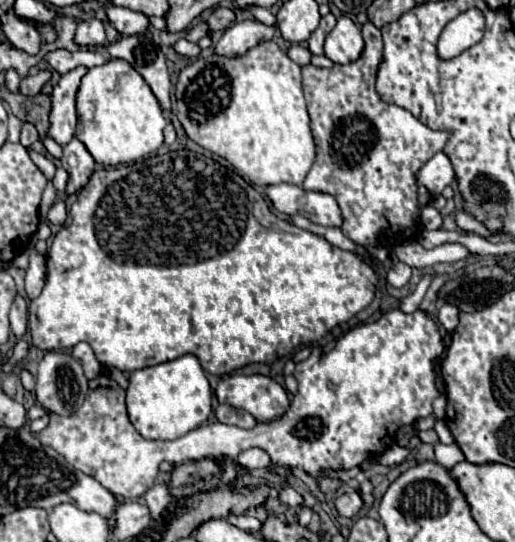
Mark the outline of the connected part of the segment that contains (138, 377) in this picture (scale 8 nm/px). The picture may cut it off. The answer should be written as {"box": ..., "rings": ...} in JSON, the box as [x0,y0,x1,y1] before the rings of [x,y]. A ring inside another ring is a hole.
{"box":[126,354,212,440],"rings":[[[194,354],[176,360],[134,370],[126,390],[128,416],[136,430],[150,440],[174,440],[198,428],[212,414],[212,390],[208,378]]]}

